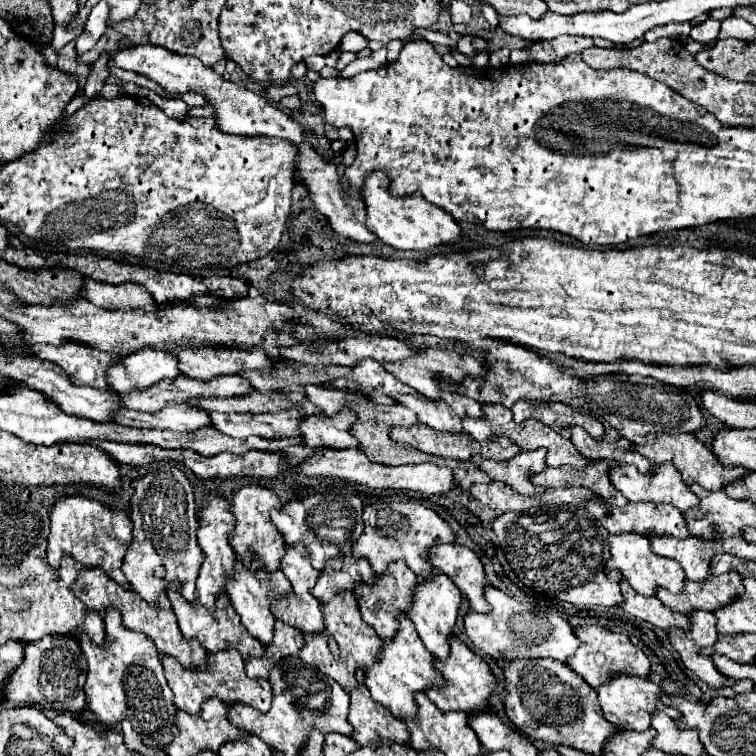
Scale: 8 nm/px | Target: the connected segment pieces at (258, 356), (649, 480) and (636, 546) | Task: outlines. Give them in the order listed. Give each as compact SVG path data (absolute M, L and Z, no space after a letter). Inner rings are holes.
M184 349L178 353L178 359L182 359L182 373L194 379L210 381L220 375L236 375L240 371L260 371L268 373L274 369L270 357L262 349L250 349L250 351L218 351L218 349Z
M664 463L662 469L654 475L642 475L634 465L618 465L612 473L612 485L632 503L652 501L652 503L670 503L680 513L698 505L698 495L694 495L682 481L682 475L674 465Z
M630 533L630 535L609 535L608 544L612 559L605 563L604 568L606 570L620 569L622 575L630 581L630 585L641 595L654 596L658 587L666 588L674 595L684 589L686 577L684 577L682 567L674 559L666 559L666 557L656 555L650 547L648 537L634 535L634 533Z

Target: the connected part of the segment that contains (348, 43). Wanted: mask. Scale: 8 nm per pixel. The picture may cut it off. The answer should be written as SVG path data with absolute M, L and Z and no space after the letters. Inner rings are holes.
M348 31L344 35L342 43L340 43L340 49L342 51L354 51L354 53L358 53L358 51L362 51L366 47L368 47L368 41L364 39L362 33L356 33L356 31Z

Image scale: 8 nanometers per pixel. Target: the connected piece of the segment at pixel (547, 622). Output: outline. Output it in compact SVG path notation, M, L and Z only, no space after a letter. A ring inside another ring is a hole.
M488 587L486 601L492 605L490 613L474 613L470 611L464 617L464 629L468 639L494 661L516 661L516 659L540 659L550 657L556 661L566 661L574 655L582 641L578 639L574 627L554 613L534 613L528 605L518 603L506 593Z

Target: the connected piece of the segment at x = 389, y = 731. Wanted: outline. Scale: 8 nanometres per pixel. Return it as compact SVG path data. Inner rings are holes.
M356 671L358 689L350 691L350 715L348 721L354 727L352 739L362 747L370 745L378 739L388 739L392 743L406 745L410 735L406 733L406 725L400 719L394 719L390 711L386 711L380 703L374 703L372 695L364 683L364 671ZM352 697L356 697L352 701Z

